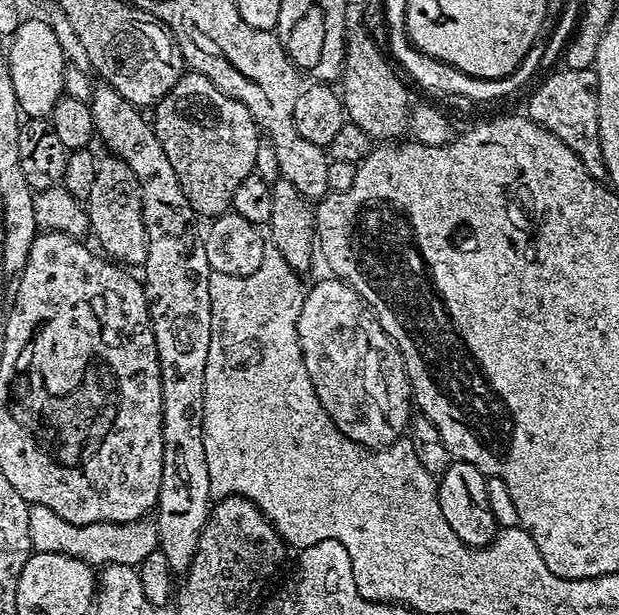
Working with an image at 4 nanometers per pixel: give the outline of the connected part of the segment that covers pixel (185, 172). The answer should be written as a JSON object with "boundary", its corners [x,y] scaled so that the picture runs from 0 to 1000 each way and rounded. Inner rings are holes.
{"boundary":[[[299,117],[252,167],[249,184],[246,208],[294,299],[294,312],[300,312],[300,325],[307,325],[307,338],[336,358],[370,346],[384,299],[415,275],[420,224],[423,231],[423,213],[397,169],[365,156],[333,124]]]}

